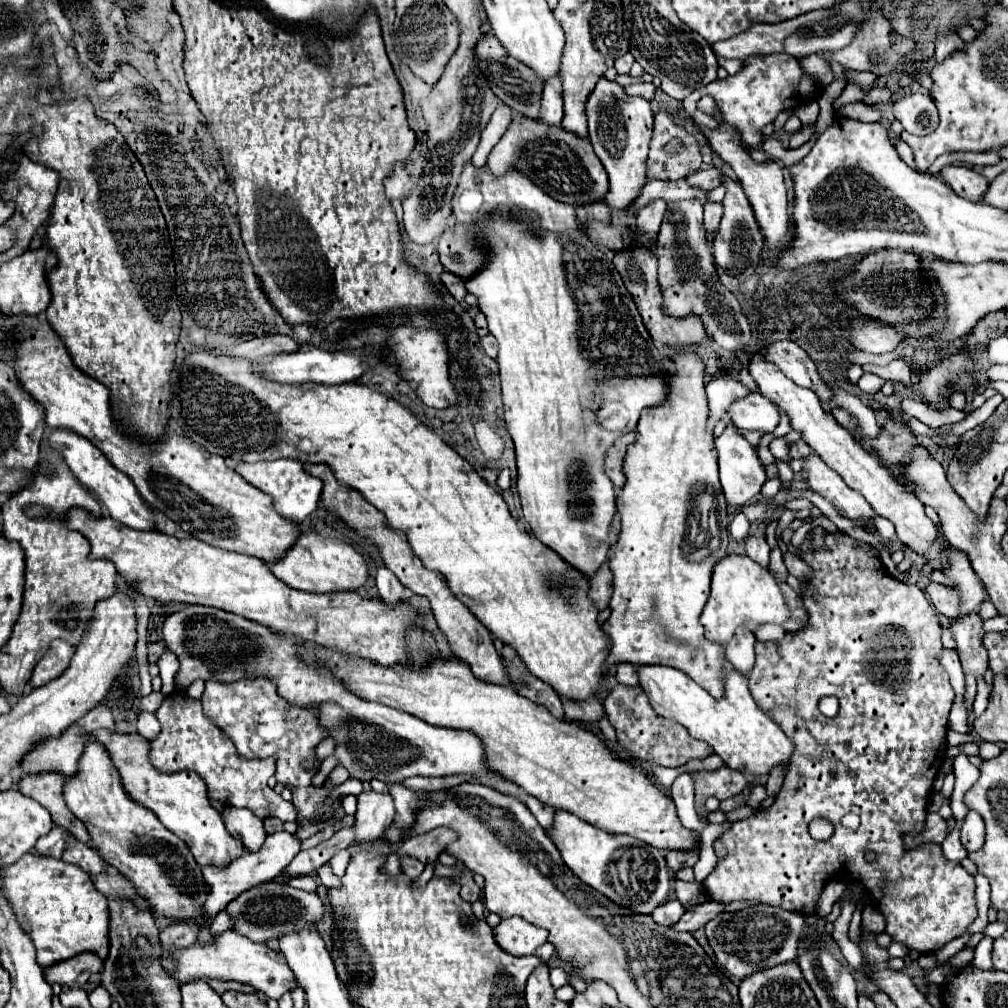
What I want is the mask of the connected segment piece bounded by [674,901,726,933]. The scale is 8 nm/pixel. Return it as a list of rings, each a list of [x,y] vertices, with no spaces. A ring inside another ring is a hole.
[[[708,901],[708,903],[704,903],[704,905],[698,905],[698,907],[686,911],[686,913],[682,915],[682,919],[674,925],[674,929],[676,929],[676,931],[690,931],[690,933],[694,933],[694,931],[698,931],[700,927],[704,927],[710,919],[714,919],[718,913],[722,913],[722,911],[726,911],[726,905],[724,905],[724,903]]]

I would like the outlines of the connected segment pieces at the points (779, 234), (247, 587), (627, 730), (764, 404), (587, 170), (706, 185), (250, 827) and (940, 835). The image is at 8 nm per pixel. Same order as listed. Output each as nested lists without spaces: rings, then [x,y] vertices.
[[[721,122],[716,129],[699,127],[700,131],[708,140],[712,150],[720,155],[720,159],[724,163],[728,163],[738,179],[744,185],[744,193],[754,209],[754,215],[764,231],[766,243],[774,249],[780,251],[784,249],[784,245],[788,243],[788,229],[790,229],[790,219],[788,219],[788,199],[786,199],[786,187],[784,187],[784,177],[782,177],[782,169],[778,167],[778,163],[774,161],[766,161],[766,163],[756,163],[748,149],[741,141],[739,132],[724,122]]]
[[[84,509],[66,511],[68,529],[82,533],[92,545],[92,559],[108,559],[114,563],[118,575],[134,585],[142,595],[156,601],[178,601],[192,605],[218,607],[244,619],[252,619],[278,633],[302,637],[334,651],[352,657],[370,659],[380,665],[406,663],[404,629],[418,617],[410,603],[390,609],[382,599],[366,599],[356,591],[316,595],[288,587],[270,573],[270,567],[256,557],[216,549],[190,539],[176,539],[160,531],[138,531],[124,527],[112,517],[94,517]]]
[[[618,683],[604,699],[604,709],[606,715],[610,717],[610,723],[616,727],[618,743],[638,765],[654,761],[662,767],[676,767],[676,765],[680,767],[686,765],[690,759],[706,759],[712,753],[710,745],[692,739],[690,733],[680,723],[664,719],[658,713],[654,713],[642,687],[628,687]]]
[[[750,393],[750,397],[742,397],[742,401],[734,401],[734,405],[730,405],[726,413],[738,429],[746,429],[746,431],[756,429],[756,431],[772,433],[780,421],[776,405],[770,399],[762,397],[760,393]]]
[[[528,117],[512,119],[506,133],[488,155],[486,165],[494,175],[502,175],[506,169],[518,169],[518,173],[528,177],[546,195],[568,205],[598,201],[608,189],[608,175],[588,139],[580,139],[558,125],[542,125],[542,121]]]
[[[710,167],[710,169],[700,169],[686,177],[692,187],[702,187],[702,189],[714,189],[722,183],[722,169]]]
[[[224,807],[222,819],[226,829],[238,837],[248,851],[258,851],[262,847],[262,841],[266,839],[266,831],[262,821],[250,811],[250,809],[238,809],[238,807]]]
[[[928,813],[928,819],[926,819],[922,833],[918,833],[914,837],[904,837],[904,841],[906,841],[908,849],[914,849],[922,843],[942,843],[946,833],[948,833],[946,821],[938,813]]]

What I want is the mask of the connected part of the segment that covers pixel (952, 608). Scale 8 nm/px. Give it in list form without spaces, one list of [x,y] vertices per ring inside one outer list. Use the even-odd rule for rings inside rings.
[[[928,583],[926,593],[930,595],[930,601],[940,615],[944,615],[946,619],[958,619],[960,617],[960,597],[958,597],[958,593],[950,591],[948,587],[942,587],[938,583]]]

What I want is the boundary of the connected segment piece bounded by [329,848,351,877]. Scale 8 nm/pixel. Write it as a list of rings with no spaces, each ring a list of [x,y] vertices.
[[[344,849],[337,853],[331,860],[330,865],[332,867],[332,870],[334,874],[336,874],[339,877],[342,877],[346,871],[346,867],[348,866],[348,863],[350,861],[351,854],[349,852],[349,849]]]

